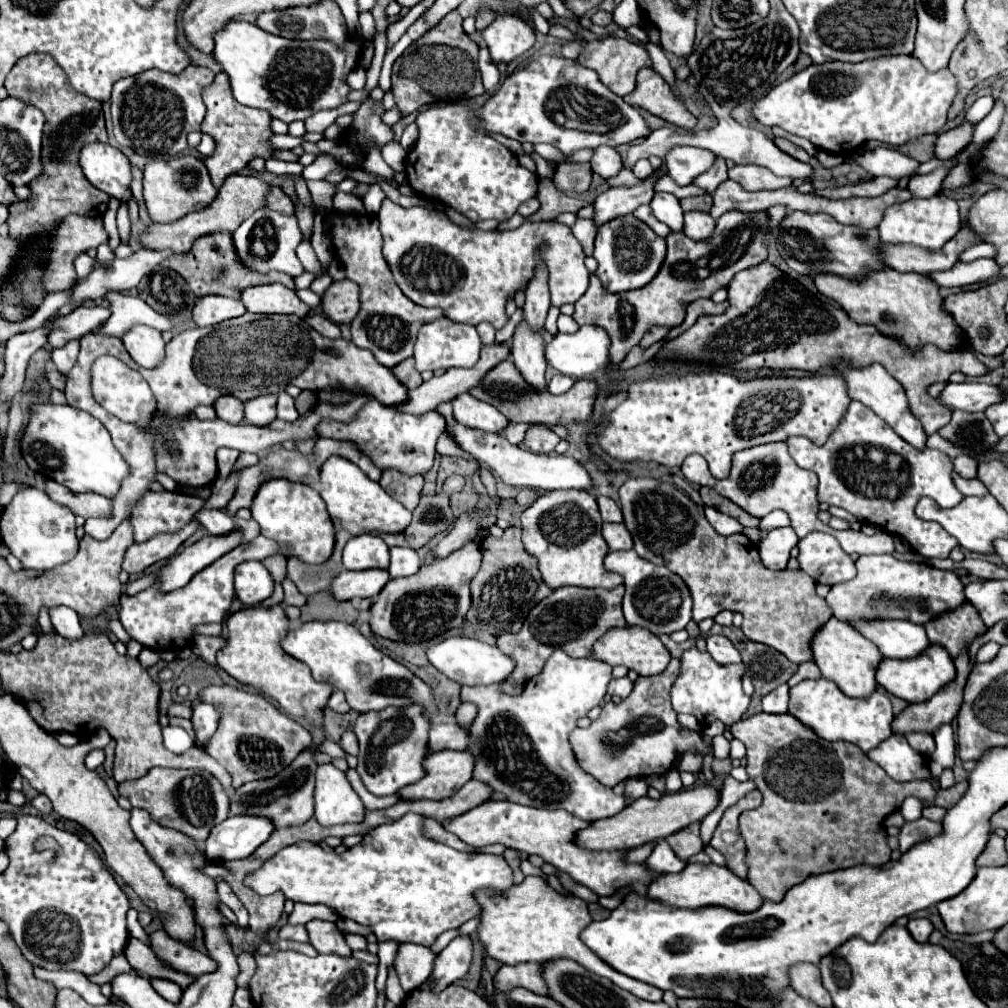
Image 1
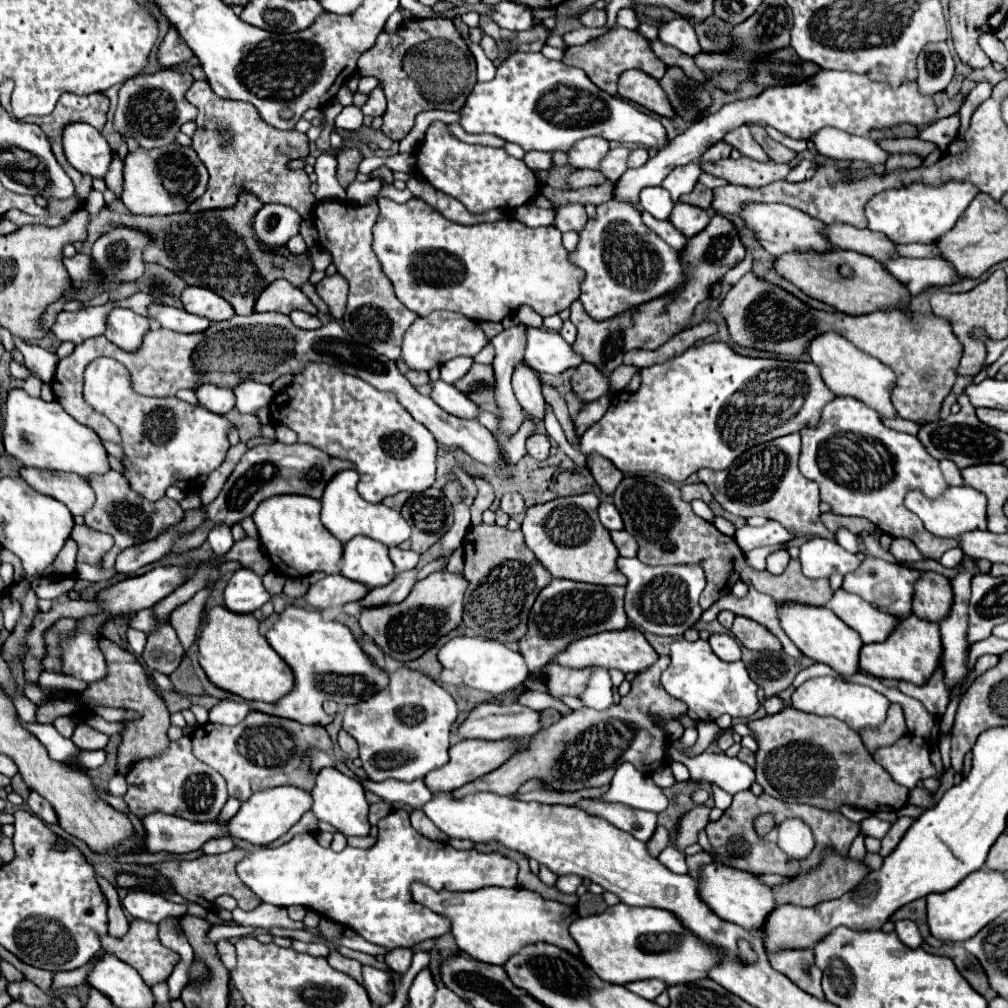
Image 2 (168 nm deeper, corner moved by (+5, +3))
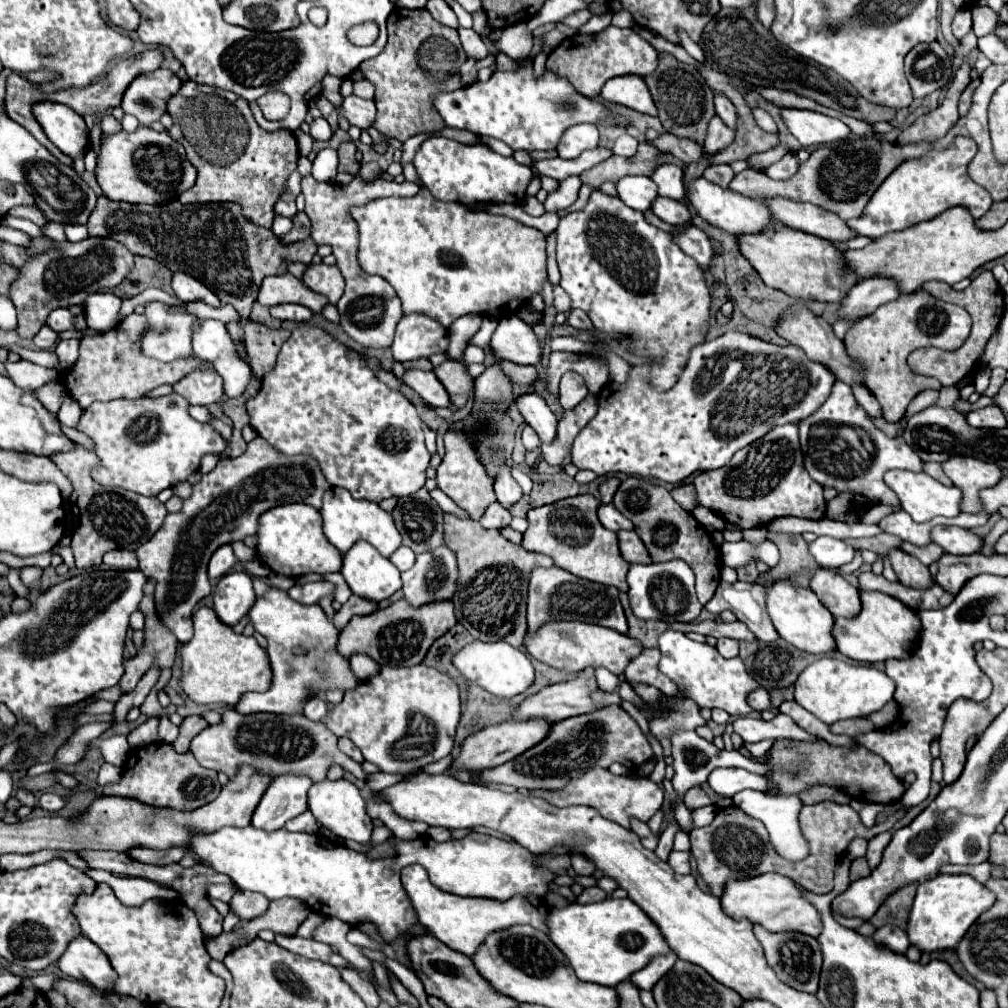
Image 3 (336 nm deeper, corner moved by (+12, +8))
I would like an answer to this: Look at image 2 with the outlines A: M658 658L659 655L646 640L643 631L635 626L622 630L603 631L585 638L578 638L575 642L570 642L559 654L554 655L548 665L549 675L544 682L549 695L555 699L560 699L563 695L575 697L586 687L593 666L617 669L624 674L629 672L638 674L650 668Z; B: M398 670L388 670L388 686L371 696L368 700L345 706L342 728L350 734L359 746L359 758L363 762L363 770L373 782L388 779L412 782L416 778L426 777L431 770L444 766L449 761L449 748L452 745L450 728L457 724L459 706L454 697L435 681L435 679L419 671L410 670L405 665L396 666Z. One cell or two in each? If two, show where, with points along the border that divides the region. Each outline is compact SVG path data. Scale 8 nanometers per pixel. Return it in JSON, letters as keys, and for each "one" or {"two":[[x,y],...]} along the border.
{"A":{"two":[[552,661],[563,667],[576,669],[590,667]]},"B":"one"}

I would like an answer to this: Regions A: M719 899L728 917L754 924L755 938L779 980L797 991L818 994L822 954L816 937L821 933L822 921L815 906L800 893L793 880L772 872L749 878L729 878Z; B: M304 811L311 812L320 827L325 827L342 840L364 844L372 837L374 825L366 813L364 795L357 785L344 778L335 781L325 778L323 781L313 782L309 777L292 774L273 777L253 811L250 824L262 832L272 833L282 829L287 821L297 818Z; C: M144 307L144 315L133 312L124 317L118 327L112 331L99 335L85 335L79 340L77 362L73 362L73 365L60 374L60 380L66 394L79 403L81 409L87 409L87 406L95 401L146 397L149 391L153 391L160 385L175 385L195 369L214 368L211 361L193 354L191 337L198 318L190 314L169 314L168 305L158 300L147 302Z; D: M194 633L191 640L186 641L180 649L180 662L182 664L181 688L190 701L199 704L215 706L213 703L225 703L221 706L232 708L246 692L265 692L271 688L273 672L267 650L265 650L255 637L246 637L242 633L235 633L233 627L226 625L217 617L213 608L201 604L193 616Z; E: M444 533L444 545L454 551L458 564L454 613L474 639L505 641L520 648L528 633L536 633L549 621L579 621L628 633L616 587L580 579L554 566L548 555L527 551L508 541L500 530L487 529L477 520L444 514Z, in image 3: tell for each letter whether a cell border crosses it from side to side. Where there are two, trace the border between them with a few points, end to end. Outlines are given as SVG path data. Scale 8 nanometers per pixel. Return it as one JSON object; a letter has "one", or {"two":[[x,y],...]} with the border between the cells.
{"A":{"two":[[754,925],[761,924],[771,931],[795,931],[815,937]]},"B":{"two":[[313,782],[306,792],[308,810]]},"C":{"two":[[144,315],[147,327],[142,332],[140,349],[145,354],[162,361],[192,355]]},"D":"one","E":{"two":[[553,566],[536,567],[530,573],[527,602],[525,604],[525,619],[528,632]]}}

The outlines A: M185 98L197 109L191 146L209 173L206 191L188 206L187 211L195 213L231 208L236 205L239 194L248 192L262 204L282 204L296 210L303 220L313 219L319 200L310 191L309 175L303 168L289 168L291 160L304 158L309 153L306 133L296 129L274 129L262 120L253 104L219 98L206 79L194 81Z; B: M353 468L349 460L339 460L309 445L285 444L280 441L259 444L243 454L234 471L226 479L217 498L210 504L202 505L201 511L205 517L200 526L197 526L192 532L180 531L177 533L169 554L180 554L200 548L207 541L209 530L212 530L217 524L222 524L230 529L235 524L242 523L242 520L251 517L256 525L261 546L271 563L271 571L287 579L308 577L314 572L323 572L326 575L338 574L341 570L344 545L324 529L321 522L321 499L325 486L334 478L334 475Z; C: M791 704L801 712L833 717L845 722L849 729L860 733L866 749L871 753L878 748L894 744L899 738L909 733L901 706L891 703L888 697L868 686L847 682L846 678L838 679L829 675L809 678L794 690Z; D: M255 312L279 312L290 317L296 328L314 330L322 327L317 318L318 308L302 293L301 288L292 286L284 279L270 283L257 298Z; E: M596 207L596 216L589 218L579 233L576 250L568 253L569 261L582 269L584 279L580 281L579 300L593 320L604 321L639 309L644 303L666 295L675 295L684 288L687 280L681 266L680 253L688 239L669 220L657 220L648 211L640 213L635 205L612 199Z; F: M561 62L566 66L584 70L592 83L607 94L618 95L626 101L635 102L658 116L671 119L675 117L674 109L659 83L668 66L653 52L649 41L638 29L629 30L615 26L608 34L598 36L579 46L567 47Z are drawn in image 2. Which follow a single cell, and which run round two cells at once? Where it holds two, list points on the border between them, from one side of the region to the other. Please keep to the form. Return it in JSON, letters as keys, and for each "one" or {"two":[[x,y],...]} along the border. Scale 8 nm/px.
{"A":"one","B":{"two":[[320,500],[311,496],[294,493],[273,495],[265,498],[255,508],[251,517]]},"C":{"two":[[891,703],[886,710],[886,717],[879,724],[861,727],[857,731]]},"D":{"two":[[287,314],[293,310],[301,310],[314,315]]},"E":{"two":[[641,213],[641,220],[679,253]]},"F":{"two":[[658,80],[639,69],[627,69],[617,80],[617,94]]}}

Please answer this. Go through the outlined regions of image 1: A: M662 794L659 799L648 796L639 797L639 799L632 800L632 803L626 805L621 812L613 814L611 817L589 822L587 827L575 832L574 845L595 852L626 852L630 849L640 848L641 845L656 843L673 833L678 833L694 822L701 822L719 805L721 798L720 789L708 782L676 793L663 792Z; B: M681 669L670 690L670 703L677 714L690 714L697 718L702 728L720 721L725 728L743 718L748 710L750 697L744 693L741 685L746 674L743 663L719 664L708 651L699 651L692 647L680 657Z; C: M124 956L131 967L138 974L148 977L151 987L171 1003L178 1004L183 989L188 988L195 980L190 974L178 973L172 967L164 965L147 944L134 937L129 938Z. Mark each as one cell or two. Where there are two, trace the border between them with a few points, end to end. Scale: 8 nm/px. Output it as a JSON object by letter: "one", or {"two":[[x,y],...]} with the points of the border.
{"A":"one","B":"one","C":{"two":[[149,978],[155,976],[166,978],[183,988]]}}

